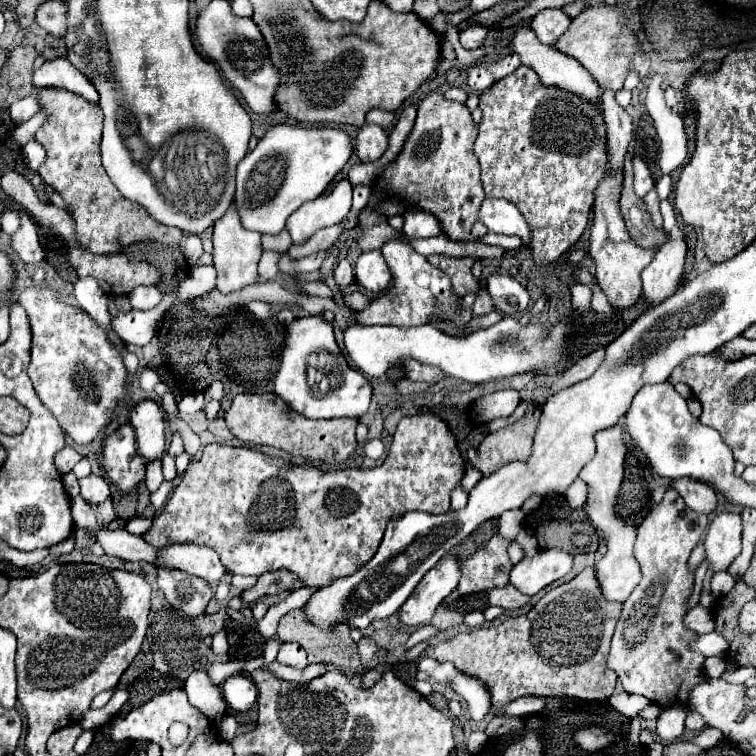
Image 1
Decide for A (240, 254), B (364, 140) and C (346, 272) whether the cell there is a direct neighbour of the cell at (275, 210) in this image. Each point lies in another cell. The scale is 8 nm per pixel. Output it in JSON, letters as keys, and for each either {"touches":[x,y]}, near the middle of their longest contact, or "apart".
{"A":{"touches":[242,223]},"B":{"touches":[353,145]},"C":"apart"}

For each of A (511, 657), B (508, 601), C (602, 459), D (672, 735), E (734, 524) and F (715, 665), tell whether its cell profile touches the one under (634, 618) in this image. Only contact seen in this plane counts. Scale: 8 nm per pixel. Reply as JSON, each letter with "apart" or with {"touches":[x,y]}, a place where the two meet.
{"A":{"touches":[610,643]},"B":"apart","C":{"touches":[638,564]},"D":{"touches":[675,704]},"E":{"touches":[706,529]},"F":{"touches":[703,668]}}

